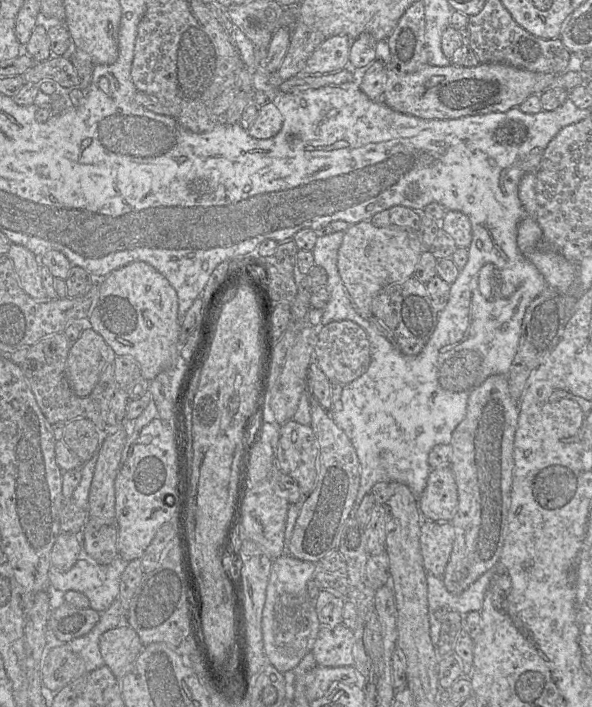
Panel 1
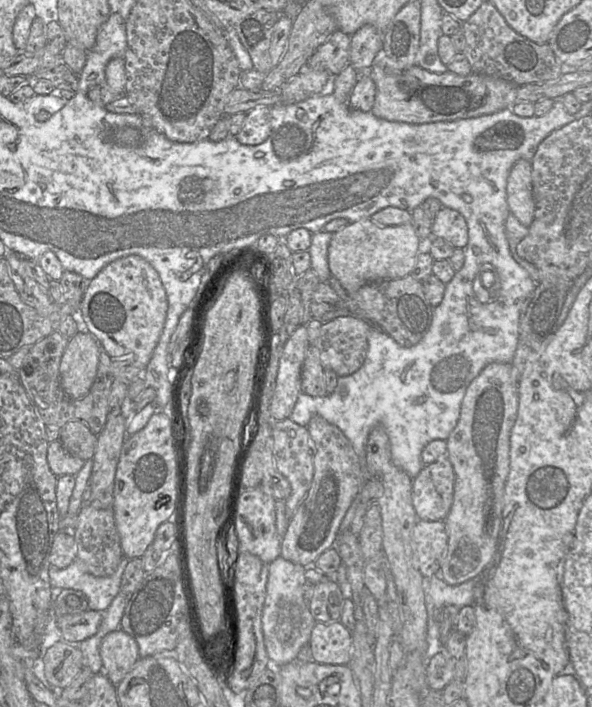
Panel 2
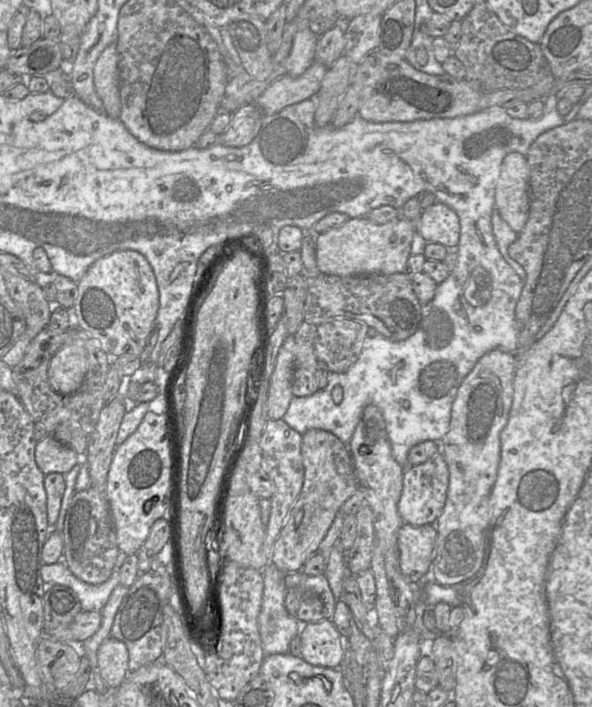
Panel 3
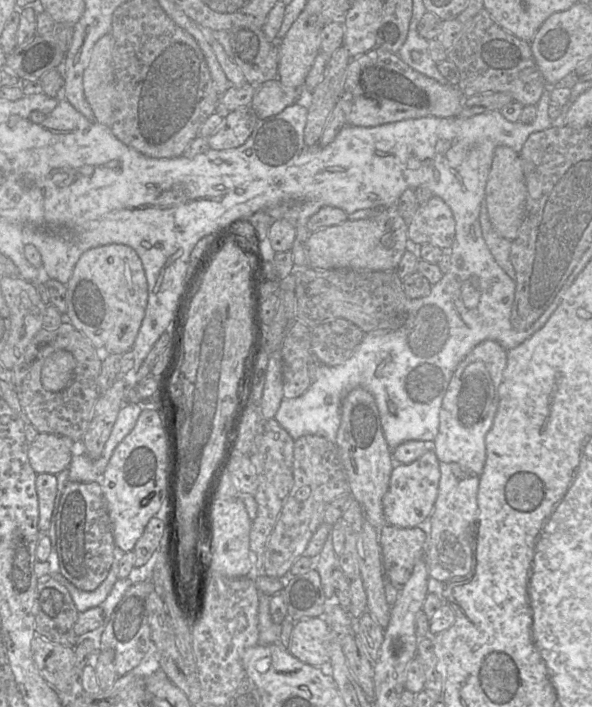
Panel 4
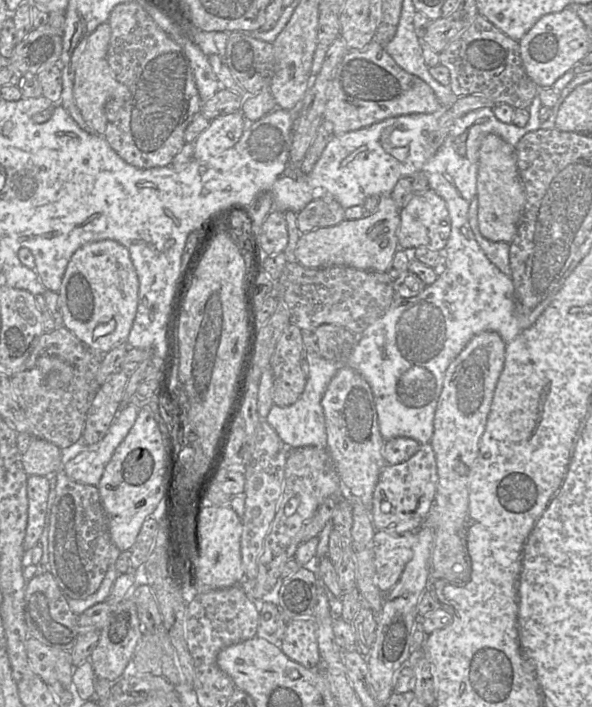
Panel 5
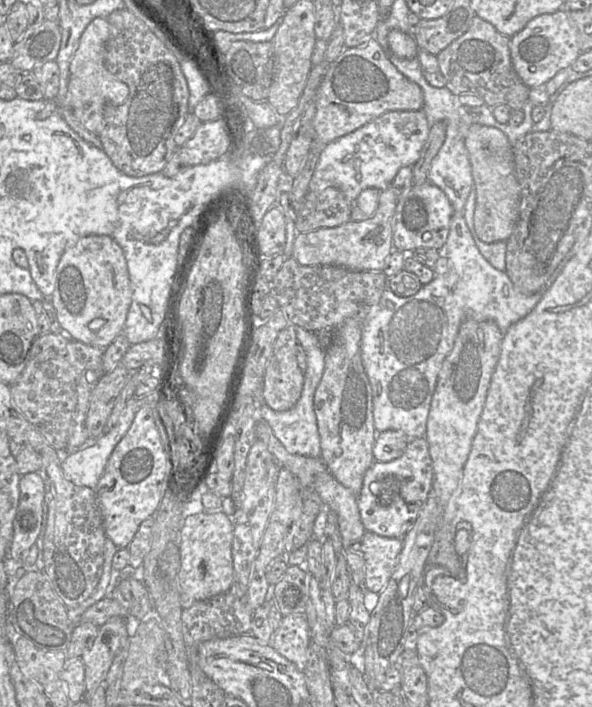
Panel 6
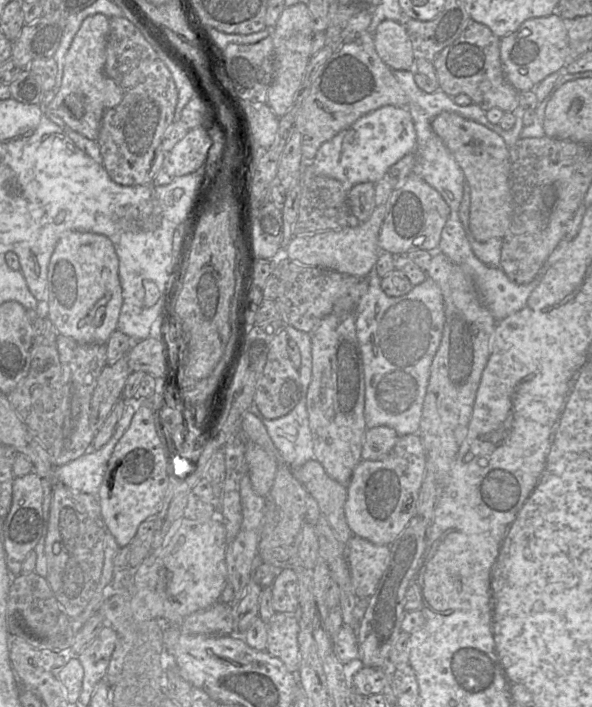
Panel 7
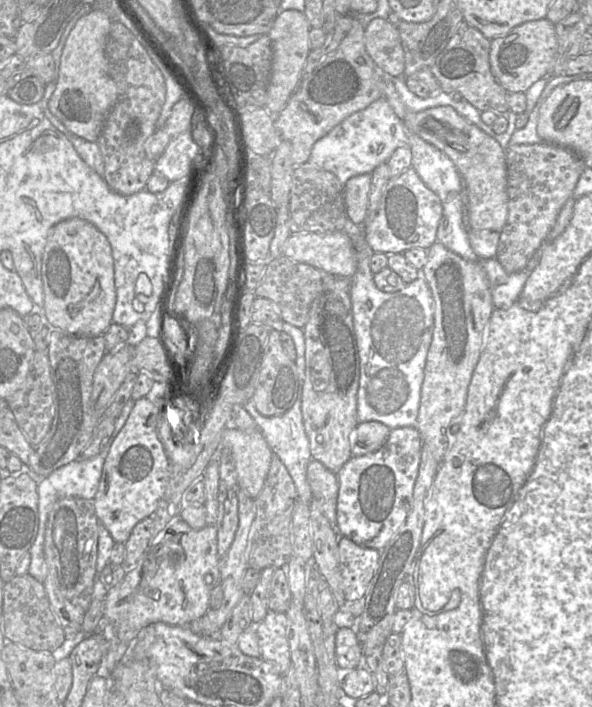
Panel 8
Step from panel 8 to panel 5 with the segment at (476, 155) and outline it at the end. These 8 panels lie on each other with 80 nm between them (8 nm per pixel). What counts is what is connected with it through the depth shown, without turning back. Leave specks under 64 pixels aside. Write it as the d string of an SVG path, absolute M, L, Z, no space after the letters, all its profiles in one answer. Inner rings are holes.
M493 133L486 134L481 140L477 198L478 227L482 236L493 242L510 243L523 211L524 191L517 167L515 148Z

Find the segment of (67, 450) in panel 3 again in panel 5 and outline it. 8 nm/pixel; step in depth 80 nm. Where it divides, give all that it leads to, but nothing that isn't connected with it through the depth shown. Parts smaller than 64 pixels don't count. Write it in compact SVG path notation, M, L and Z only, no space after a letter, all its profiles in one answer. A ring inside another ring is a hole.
M33 438L22 455L22 463L28 476L56 473L63 467L61 449L47 440Z

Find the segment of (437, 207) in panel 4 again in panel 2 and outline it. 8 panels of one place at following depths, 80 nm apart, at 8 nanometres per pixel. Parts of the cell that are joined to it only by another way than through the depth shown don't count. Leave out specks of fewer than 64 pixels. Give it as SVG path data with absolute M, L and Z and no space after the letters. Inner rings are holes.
M442 207L433 218L431 233L433 238L442 238L454 248L464 249L468 242L468 228L464 217L447 207Z

